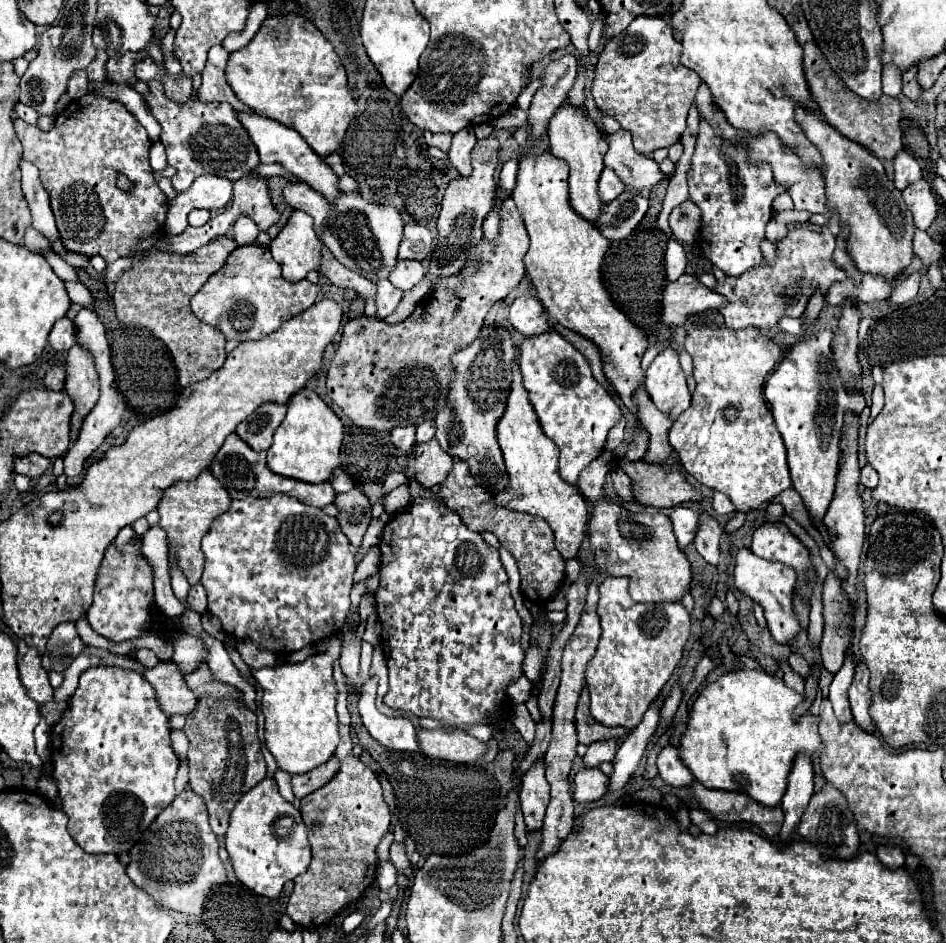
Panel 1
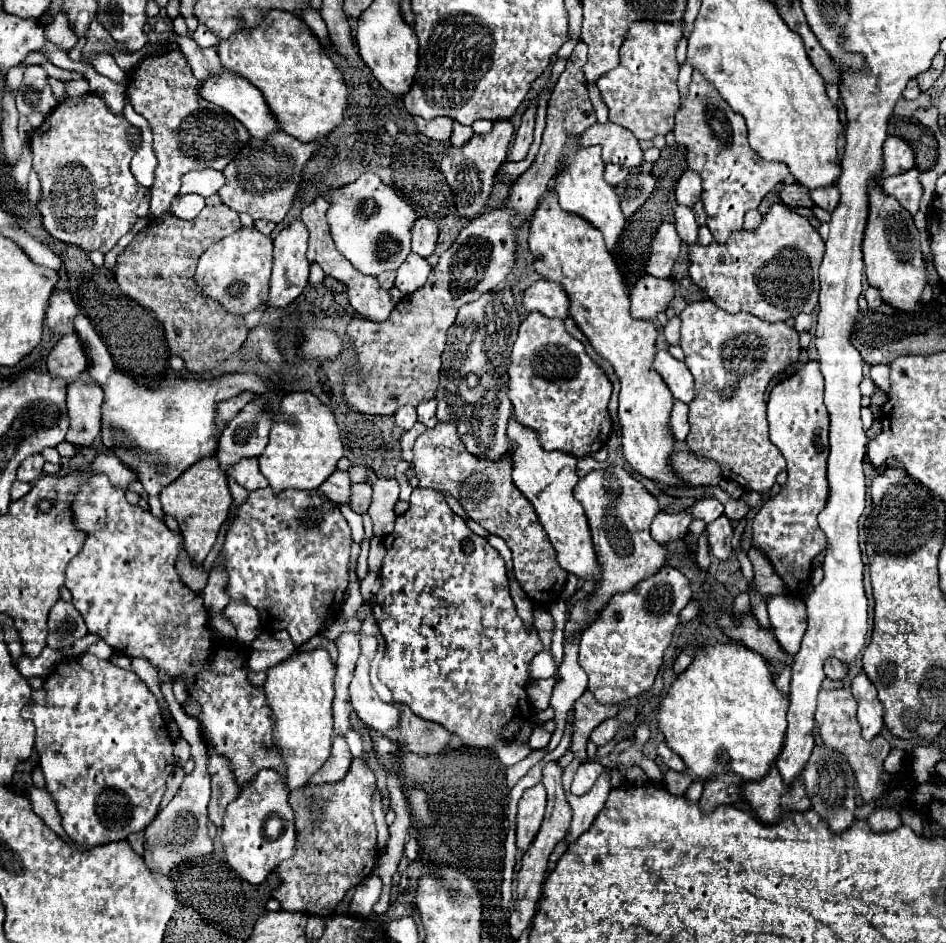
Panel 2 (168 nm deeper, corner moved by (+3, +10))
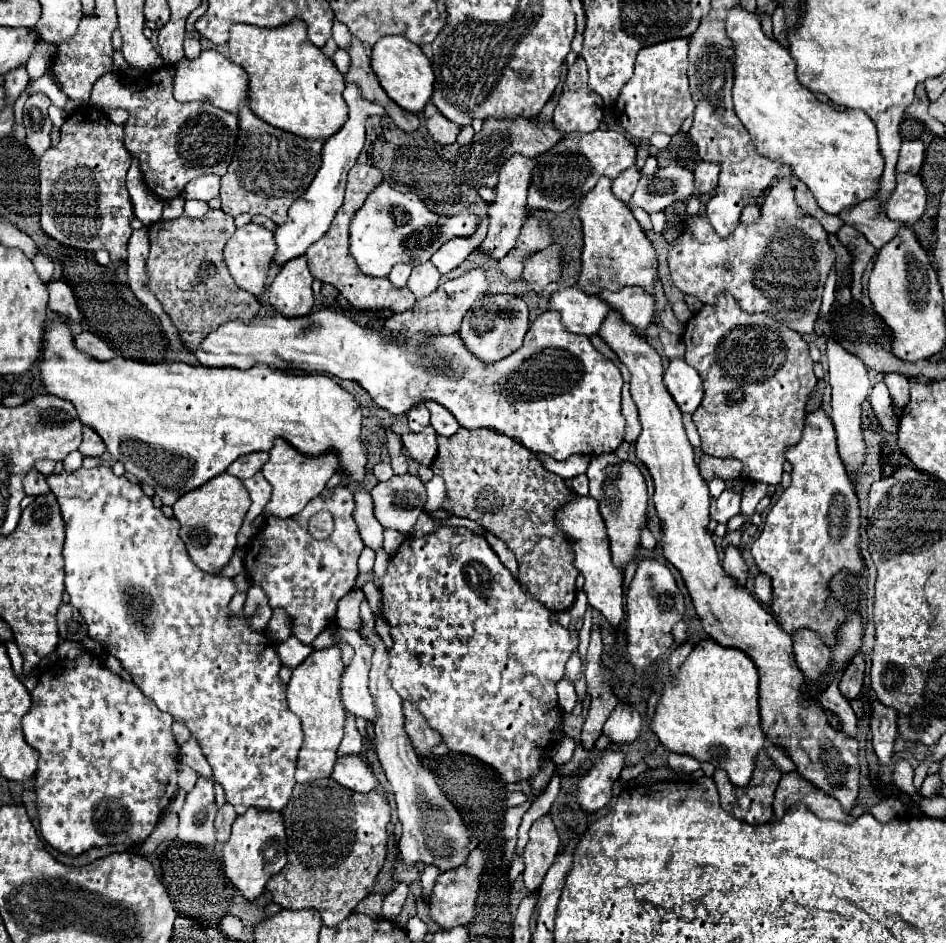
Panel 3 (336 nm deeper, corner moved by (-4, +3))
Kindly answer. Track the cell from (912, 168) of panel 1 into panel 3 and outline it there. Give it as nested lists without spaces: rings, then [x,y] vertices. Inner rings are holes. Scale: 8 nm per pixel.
[[[904,141],[902,149],[900,149],[900,157],[898,157],[898,173],[920,173],[924,163],[924,145],[922,141]]]

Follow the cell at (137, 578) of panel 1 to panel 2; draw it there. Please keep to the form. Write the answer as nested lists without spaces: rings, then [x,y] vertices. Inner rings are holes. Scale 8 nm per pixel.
[[[93,474],[87,482],[83,482],[79,488],[77,488],[77,494],[71,502],[71,510],[73,510],[73,518],[75,518],[75,526],[77,530],[81,530],[85,534],[85,542],[83,542],[83,548],[81,552],[67,564],[67,572],[65,572],[65,586],[69,588],[71,596],[73,596],[73,606],[81,612],[87,628],[91,634],[97,634],[99,638],[103,638],[111,648],[117,648],[117,652],[125,654],[127,658],[145,658],[149,660],[149,664],[157,670],[157,678],[159,678],[159,684],[163,682],[175,682],[175,680],[181,680],[185,682],[185,688],[189,692],[191,698],[197,700],[197,704],[201,706],[201,712],[197,714],[197,722],[199,722],[199,730],[205,738],[205,742],[209,746],[215,748],[217,754],[225,756],[229,760],[229,768],[235,776],[235,782],[239,786],[239,790],[253,782],[253,778],[257,778],[257,772],[263,770],[263,768],[271,768],[271,770],[277,770],[281,778],[285,778],[287,774],[287,766],[285,766],[285,758],[281,756],[281,750],[277,748],[275,744],[275,736],[273,736],[273,728],[275,728],[275,718],[273,718],[273,712],[271,712],[271,706],[267,702],[267,696],[265,696],[265,690],[263,686],[255,686],[249,682],[247,678],[247,672],[249,672],[249,664],[247,664],[247,658],[245,658],[245,652],[241,646],[237,646],[237,642],[233,640],[223,640],[219,638],[215,632],[211,632],[209,628],[209,614],[205,610],[205,604],[203,604],[203,592],[193,592],[177,574],[175,570],[175,562],[179,558],[179,552],[181,552],[181,546],[183,546],[183,538],[181,534],[175,534],[171,532],[163,520],[159,518],[153,518],[153,514],[149,510],[143,510],[141,506],[137,504],[129,504],[125,500],[125,492],[123,490],[117,490],[115,486],[111,486],[107,474]]]

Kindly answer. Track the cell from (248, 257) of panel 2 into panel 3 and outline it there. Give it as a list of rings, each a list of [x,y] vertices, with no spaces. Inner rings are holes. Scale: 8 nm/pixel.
[[[248,223],[244,227],[238,227],[236,233],[232,235],[232,239],[226,243],[224,263],[240,289],[252,293],[254,297],[260,297],[266,287],[266,279],[268,279],[268,271],[270,271],[274,253],[276,253],[274,235],[256,223]]]

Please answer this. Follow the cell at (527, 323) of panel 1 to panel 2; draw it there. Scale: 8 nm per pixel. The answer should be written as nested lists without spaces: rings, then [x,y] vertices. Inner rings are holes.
[[[539,280],[533,286],[529,286],[523,294],[523,308],[527,312],[541,312],[547,318],[569,318],[569,296],[565,288],[557,282]]]

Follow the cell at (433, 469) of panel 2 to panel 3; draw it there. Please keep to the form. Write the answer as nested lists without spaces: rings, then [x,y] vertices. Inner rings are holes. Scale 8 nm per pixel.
[[[460,427],[454,435],[438,437],[436,441],[438,441],[438,453],[430,469],[446,481],[448,501],[444,503],[444,509],[450,511],[452,515],[478,521],[484,529],[492,531],[498,539],[502,539],[508,545],[508,549],[516,555],[520,565],[518,581],[530,597],[540,601],[552,613],[570,609],[576,599],[574,583],[578,573],[576,567],[572,565],[572,553],[568,553],[568,543],[564,541],[564,533],[560,533],[560,529],[552,525],[552,509],[556,509],[556,501],[572,497],[570,485],[556,473],[546,471],[542,463],[536,459],[536,455],[530,449],[526,449],[522,443],[504,437],[492,429],[470,431]]]

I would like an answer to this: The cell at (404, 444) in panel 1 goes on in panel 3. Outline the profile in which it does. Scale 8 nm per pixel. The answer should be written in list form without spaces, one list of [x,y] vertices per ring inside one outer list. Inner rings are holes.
[[[418,405],[416,409],[410,409],[410,411],[406,413],[406,419],[408,419],[408,427],[410,427],[414,433],[420,433],[420,431],[428,425],[430,413],[428,413],[428,409],[426,409],[424,405]]]

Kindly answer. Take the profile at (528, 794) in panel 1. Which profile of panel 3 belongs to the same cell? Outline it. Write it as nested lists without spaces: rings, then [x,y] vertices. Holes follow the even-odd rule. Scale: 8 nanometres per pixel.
[[[542,815],[538,821],[532,823],[530,827],[530,839],[526,843],[524,849],[524,883],[528,887],[528,891],[536,891],[546,875],[546,871],[550,869],[550,865],[556,859],[558,853],[558,833],[556,833],[556,825],[552,821],[552,815]]]

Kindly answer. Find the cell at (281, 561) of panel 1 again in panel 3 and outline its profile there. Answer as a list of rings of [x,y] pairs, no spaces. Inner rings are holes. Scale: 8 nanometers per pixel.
[[[350,487],[326,488],[296,517],[280,519],[270,515],[256,541],[252,541],[252,547],[246,551],[244,565],[252,583],[262,587],[272,609],[284,609],[288,613],[292,619],[292,635],[306,645],[312,645],[312,641],[334,621],[338,601],[356,585],[356,563],[364,543],[352,519],[352,509],[354,497]],[[320,509],[330,511],[336,523],[332,535],[324,541],[316,541],[308,533],[309,520]]]

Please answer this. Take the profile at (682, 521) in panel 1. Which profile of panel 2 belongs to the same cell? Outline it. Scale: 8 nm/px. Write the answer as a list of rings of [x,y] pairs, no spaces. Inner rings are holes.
[[[703,498],[703,500],[697,500],[691,508],[691,514],[693,518],[701,518],[705,520],[707,524],[711,524],[715,518],[719,518],[723,514],[723,504],[719,504],[719,500],[715,498]]]

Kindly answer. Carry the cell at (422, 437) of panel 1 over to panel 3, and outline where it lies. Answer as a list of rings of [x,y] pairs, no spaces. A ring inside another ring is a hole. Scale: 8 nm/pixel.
[[[426,401],[426,407],[428,407],[428,411],[430,411],[430,425],[434,427],[434,431],[438,433],[438,435],[446,435],[446,437],[450,437],[452,433],[456,433],[456,429],[460,427],[458,425],[458,421],[452,417],[452,413],[446,409],[446,407],[442,407],[440,403],[436,403],[436,401]]]

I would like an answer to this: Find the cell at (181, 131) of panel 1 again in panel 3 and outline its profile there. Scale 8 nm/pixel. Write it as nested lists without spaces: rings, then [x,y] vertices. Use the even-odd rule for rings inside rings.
[[[164,65],[156,71],[152,71],[148,81],[142,85],[124,85],[116,73],[106,73],[104,77],[100,77],[96,81],[92,95],[90,95],[90,103],[98,109],[122,107],[130,113],[128,121],[124,123],[126,149],[138,157],[140,171],[144,175],[146,185],[152,189],[152,193],[156,193],[164,201],[178,197],[182,193],[182,189],[186,187],[186,183],[192,181],[192,177],[202,177],[208,173],[224,175],[232,161],[236,139],[240,133],[238,117],[232,113],[224,113],[210,103],[178,103],[172,95],[174,93],[174,87],[172,87],[174,73],[176,73],[176,65]]]

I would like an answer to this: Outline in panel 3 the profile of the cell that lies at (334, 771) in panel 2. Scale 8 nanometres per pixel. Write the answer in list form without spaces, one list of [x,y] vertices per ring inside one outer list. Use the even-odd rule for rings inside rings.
[[[358,755],[338,757],[336,767],[332,771],[332,779],[336,783],[340,783],[352,791],[360,791],[360,793],[372,791],[374,783],[376,783],[376,777],[368,769],[368,765],[362,763],[362,759]]]

